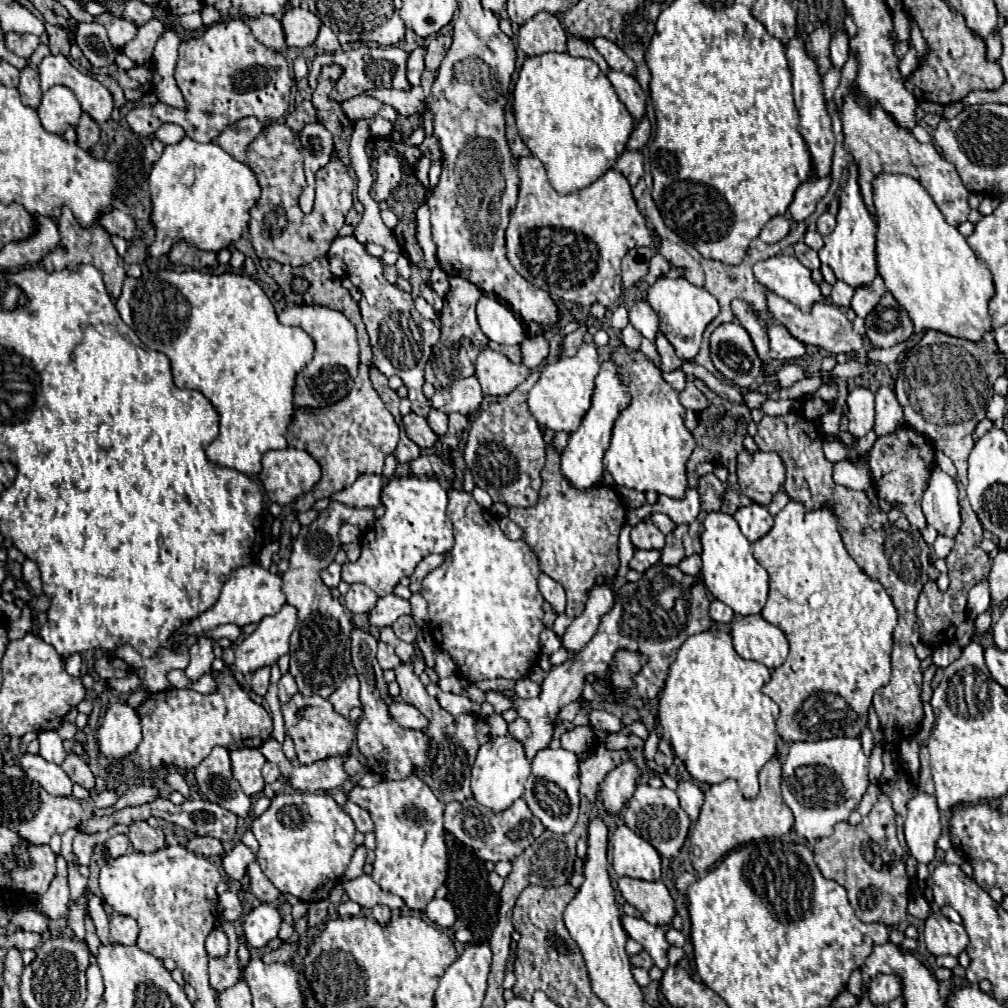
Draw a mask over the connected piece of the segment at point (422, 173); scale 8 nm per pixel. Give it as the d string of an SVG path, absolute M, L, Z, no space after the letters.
M420 157L420 161L416 163L416 177L424 187L428 187L428 169L430 169L430 165L432 165L432 161L428 157Z

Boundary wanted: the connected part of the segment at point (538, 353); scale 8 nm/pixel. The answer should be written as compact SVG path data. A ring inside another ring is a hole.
M544 335L528 337L522 341L522 363L528 367L540 367L550 353L550 341Z

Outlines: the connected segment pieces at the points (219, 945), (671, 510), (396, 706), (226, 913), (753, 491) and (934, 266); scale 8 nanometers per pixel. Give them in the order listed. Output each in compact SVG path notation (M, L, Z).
M214 929L208 939L206 939L206 951L212 959L216 957L226 957L228 953L228 937L222 929Z
M686 489L684 499L670 499L666 495L660 495L654 505L650 505L650 513L660 511L666 513L674 523L688 523L694 521L698 511L700 511L700 501L698 501L698 491L696 489Z
M394 701L390 707L388 707L388 713L390 717L404 729L422 729L428 721L424 715L418 713L416 707L408 705L408 703L402 703L402 701Z
M226 891L218 898L218 912L226 921L234 922L241 916L243 906L236 894Z
M746 449L738 455L738 483L744 495L748 495L754 503L768 505L772 497L784 485L784 463L776 451L754 451L748 453Z
M878 173L872 181L874 189L874 209L876 209L876 263L878 275L884 279L886 289L904 305L908 315L912 317L914 329L928 331L936 329L948 333L952 337L962 337L970 341L980 341L984 331L990 331L990 315L988 315L988 301L994 295L992 275L988 273L986 265L978 261L966 239L960 231L946 223L944 215L932 201L930 193L908 175L898 173Z

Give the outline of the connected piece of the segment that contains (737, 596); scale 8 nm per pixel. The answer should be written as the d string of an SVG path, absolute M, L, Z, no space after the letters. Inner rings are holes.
M710 513L702 533L702 581L714 599L726 603L738 615L762 613L768 597L768 573L752 557L750 543L742 535L736 519L726 513Z

